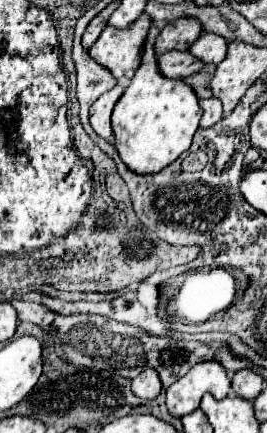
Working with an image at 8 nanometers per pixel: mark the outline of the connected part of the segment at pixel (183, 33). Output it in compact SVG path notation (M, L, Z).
M181 18L169 22L157 36L153 50L155 54L165 54L169 50L189 50L189 46L201 36L201 26L191 18Z

